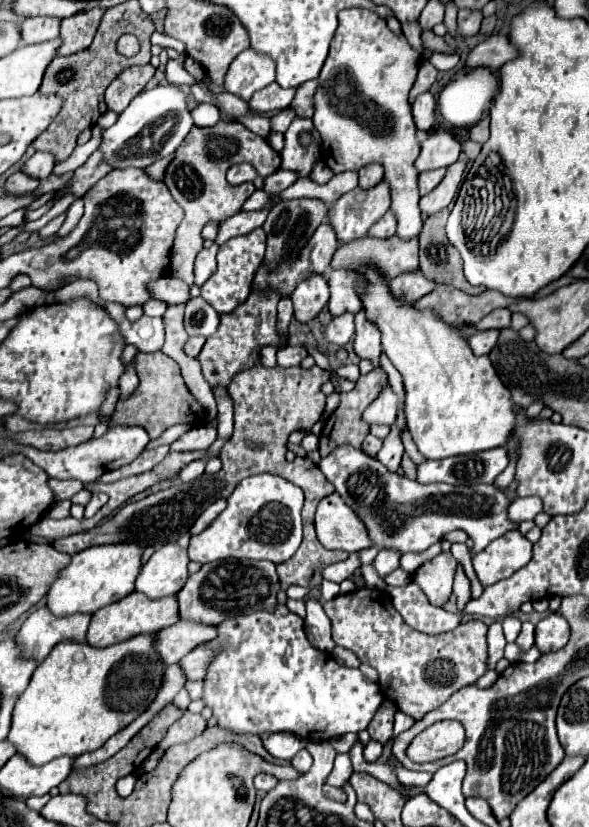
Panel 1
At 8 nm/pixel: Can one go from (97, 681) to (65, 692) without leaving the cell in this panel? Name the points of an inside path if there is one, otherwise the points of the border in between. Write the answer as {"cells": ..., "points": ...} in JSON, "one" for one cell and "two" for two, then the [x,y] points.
{"cells":"one","points":[[81,688]]}

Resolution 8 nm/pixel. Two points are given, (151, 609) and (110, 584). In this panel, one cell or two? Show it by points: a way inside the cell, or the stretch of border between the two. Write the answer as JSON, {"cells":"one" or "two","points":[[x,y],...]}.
{"cells":"two","points":[[90,616],[135,591]]}

